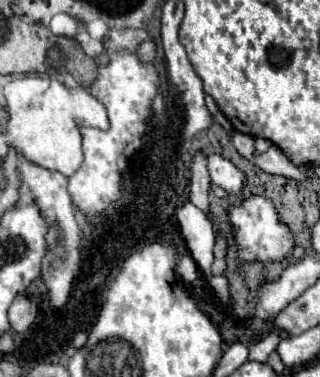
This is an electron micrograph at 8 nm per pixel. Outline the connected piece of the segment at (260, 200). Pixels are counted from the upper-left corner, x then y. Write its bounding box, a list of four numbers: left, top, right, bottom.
[229,195,293,263]

